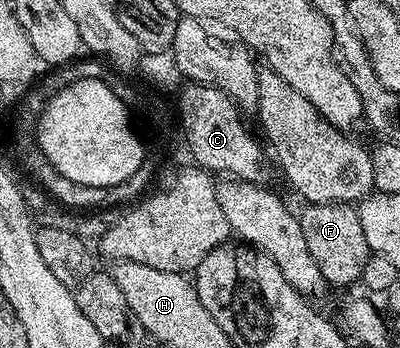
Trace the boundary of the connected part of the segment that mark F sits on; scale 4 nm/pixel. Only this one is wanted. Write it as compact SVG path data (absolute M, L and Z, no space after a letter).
M314 202L303 208L305 210L298 214L302 233L306 236L310 256L314 256L314 264L318 264L318 272L322 272L325 283L329 287L357 285L370 253L366 232L362 232L359 209L342 202Z

